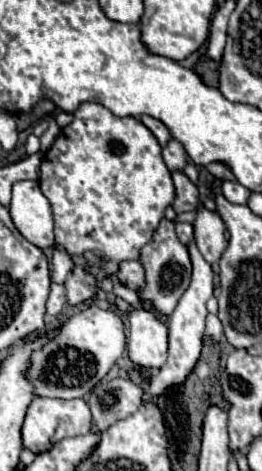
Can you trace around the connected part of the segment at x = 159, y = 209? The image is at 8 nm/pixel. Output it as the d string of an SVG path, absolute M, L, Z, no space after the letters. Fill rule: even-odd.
M90 102L82 104L74 112L74 122L60 130L52 148L44 154L40 170L40 188L54 212L56 246L64 248L74 260L72 276L64 284L68 302L88 302L96 296L100 280L114 274L122 260L138 260L140 248L152 238L156 224L164 218L166 206L174 200L170 170L162 160L162 148L156 136L138 118L118 118L108 108Z

